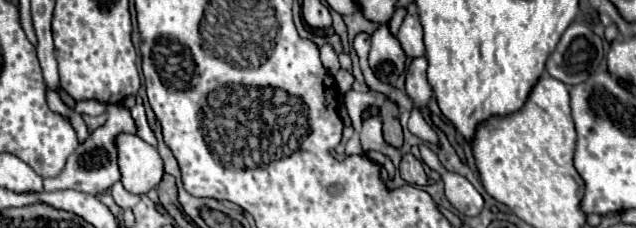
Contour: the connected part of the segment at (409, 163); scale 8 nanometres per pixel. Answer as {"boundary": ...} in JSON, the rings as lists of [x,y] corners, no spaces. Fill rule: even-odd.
{"boundary":[[[405,153],[403,159],[401,159],[401,165],[399,165],[399,173],[405,181],[413,181],[413,185],[419,185],[419,187],[425,187],[429,183],[425,171],[423,171],[423,165],[419,159],[415,159],[411,153]]]}

